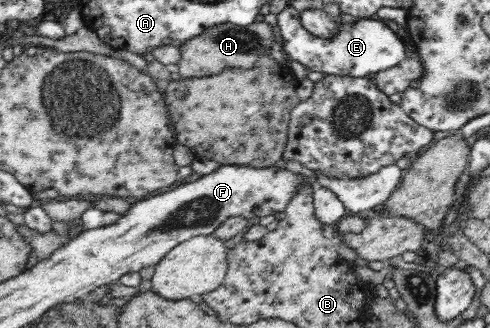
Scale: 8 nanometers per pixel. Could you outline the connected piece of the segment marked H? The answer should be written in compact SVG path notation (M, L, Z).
M229 22L206 28L201 34L186 40L180 48L180 59L174 70L179 71L182 79L201 78L219 74L223 68L243 68L251 70L261 54L268 54L274 43L273 27L266 22L253 22L247 26Z

